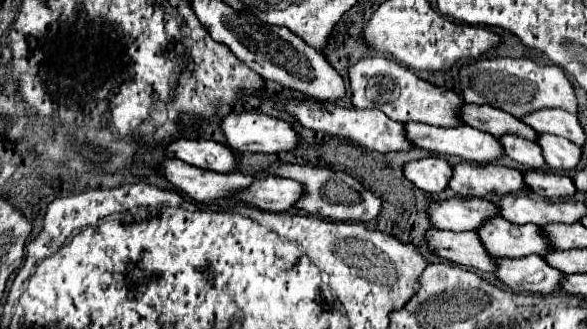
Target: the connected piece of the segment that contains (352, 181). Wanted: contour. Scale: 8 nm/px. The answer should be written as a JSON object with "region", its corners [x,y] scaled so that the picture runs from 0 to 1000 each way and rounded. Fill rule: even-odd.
{"region":[[[467,492],[463,505],[457,505],[457,529],[497,541],[511,553],[518,571],[518,590],[501,620],[501,632],[518,638],[542,663],[572,669],[572,675],[630,675],[647,650],[647,632],[651,632],[647,602],[634,590],[630,578],[624,578],[606,541],[600,541],[589,523],[566,523],[562,511],[525,505],[525,498],[511,505],[511,498],[494,498],[494,492]]]}

